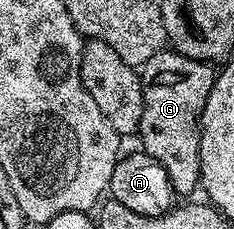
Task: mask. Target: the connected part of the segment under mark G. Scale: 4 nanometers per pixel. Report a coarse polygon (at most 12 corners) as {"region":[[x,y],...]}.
{"region":[[174,50],[141,66],[137,140],[179,198],[201,184],[216,69]]}

